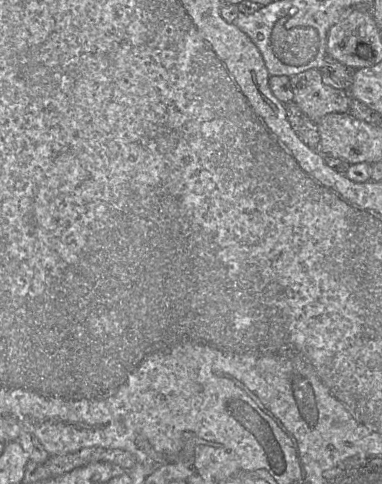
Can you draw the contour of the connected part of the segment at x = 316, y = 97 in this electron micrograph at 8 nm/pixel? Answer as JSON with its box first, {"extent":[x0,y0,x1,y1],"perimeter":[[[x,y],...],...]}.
{"extent":[292,69,351,123],"perimeter":[[[308,69],[292,77],[293,102],[314,123],[330,113],[348,113],[351,96],[348,91],[325,83],[319,69]]]}

